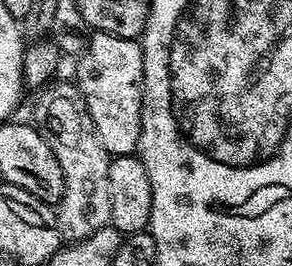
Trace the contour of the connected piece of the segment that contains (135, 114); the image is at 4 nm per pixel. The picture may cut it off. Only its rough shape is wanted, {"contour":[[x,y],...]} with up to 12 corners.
{"contour":[[89,34],[76,84],[114,157],[142,130],[142,46]]}

